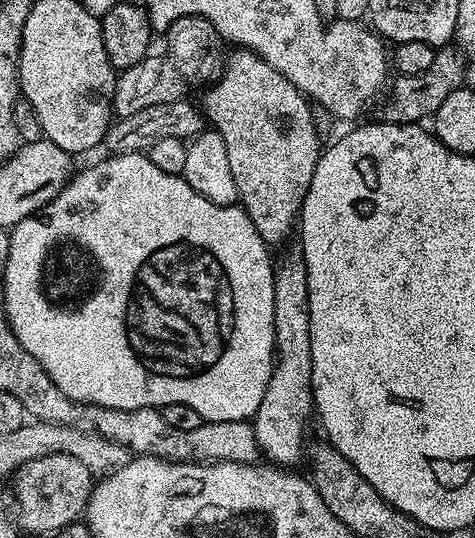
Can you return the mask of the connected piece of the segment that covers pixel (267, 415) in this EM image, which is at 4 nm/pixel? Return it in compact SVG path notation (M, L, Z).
M294 252L294 254L286 254L282 258L282 263L277 263L274 272L274 344L276 347L276 357L274 360L274 371L270 374L268 380L268 388L264 388L264 400L260 400L260 408L254 413L252 419L252 425L254 428L254 435L258 441L259 451L263 455L267 454L269 461L273 465L280 466L283 468L294 468L297 467L297 462L304 458L304 447L307 445L306 442L306 421L312 418L312 407L314 405L314 387L311 386L310 381L312 380L312 336L310 335L310 309L308 308L308 276L306 275L306 265L302 259L301 253Z

